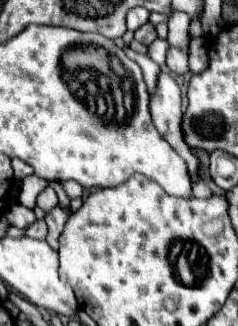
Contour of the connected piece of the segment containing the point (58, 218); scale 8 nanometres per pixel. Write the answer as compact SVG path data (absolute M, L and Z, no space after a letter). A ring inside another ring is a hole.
M55 205L47 215L45 215L45 223L49 227L49 235L47 235L47 243L51 245L51 249L57 249L57 239L63 231L63 225L67 221L69 213L65 211L63 205Z

